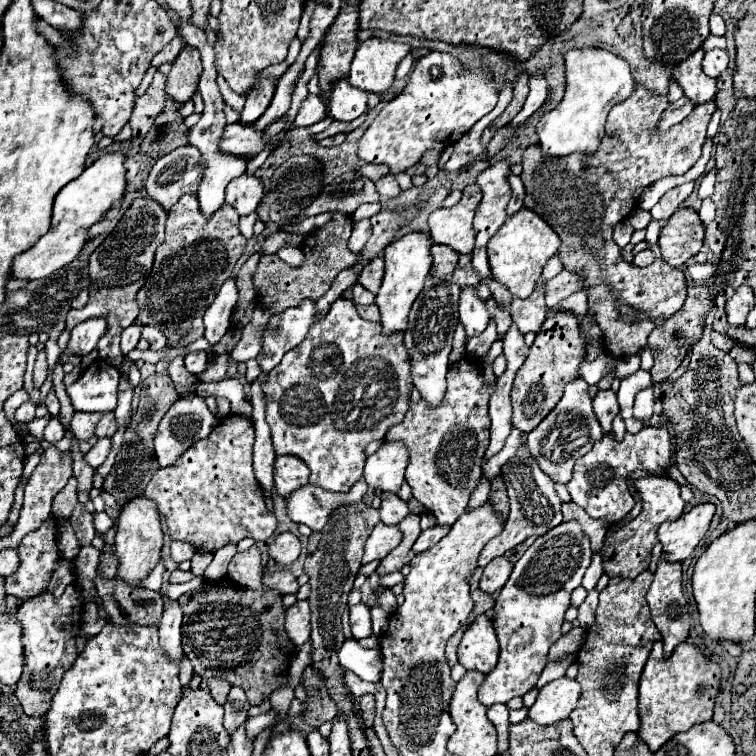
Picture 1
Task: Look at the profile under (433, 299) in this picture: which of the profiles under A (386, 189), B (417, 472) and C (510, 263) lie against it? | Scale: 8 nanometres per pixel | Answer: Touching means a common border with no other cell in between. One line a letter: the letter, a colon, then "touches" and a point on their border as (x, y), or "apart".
A: apart
B: touches (444, 393)
C: apart

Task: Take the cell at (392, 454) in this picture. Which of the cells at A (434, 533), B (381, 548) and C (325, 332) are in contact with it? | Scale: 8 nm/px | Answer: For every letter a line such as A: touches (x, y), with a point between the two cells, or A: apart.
A: apart
B: apart
C: touches (363, 467)

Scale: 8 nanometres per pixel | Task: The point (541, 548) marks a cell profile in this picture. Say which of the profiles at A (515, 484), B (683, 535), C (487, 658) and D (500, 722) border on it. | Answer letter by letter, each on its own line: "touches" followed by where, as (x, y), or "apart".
A: touches (550, 529)
B: apart
C: touches (498, 644)
D: touches (497, 703)

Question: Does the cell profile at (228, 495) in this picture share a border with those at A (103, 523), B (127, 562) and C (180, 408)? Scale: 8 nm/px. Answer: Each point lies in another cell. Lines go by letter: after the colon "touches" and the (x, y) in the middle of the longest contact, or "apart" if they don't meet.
A: apart
B: touches (154, 502)
C: touches (191, 446)

